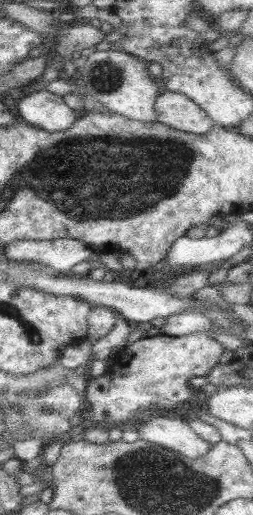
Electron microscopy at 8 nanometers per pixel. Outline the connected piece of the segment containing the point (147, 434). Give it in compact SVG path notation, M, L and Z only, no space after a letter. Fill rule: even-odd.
M172 414L154 415L139 423L138 439L160 445L179 453L189 460L199 459L210 450L211 444L203 441L188 426L188 422Z

